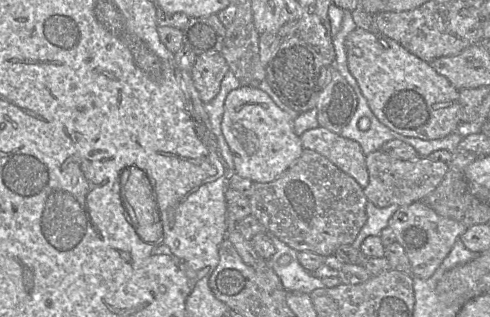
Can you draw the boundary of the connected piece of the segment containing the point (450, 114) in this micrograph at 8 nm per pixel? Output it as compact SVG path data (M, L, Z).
M357 27L346 38L348 68L378 120L391 130L408 137L423 140L444 138L461 125L460 90L428 63L410 53L395 40L381 32L372 33Z

